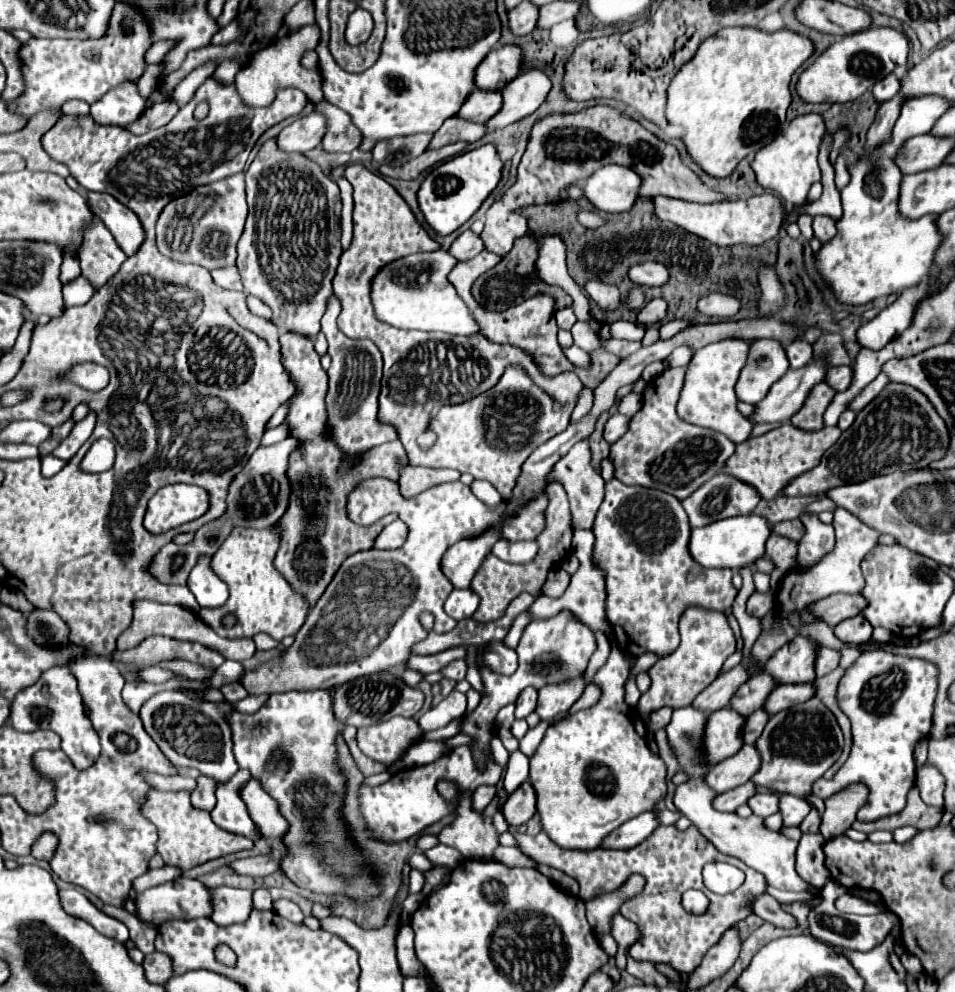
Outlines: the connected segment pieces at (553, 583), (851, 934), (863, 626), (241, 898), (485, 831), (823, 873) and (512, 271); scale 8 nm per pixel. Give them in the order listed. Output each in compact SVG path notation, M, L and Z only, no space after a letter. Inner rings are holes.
M551 569L549 571L549 579L545 583L545 591L543 595L549 595L549 597L561 597L569 585L569 573L563 571L563 569Z
M829 895L829 899L821 899L821 903L817 903L811 913L809 913L809 931L813 933L813 937L823 939L825 943L833 943L833 945L841 945L847 949L855 949L855 951L871 951L873 947L881 945L881 941L885 941L885 937L889 935L891 927L895 925L897 917L893 913L879 913L879 915L845 915L841 911L837 911L835 907L835 897Z
M857 615L857 617L849 617L845 621L841 621L835 629L835 637L841 639L843 643L851 643L851 645L859 645L871 639L871 623L865 621L865 617Z
M235 887L213 889L213 915L211 915L211 919L217 925L235 925L237 921L245 921L245 917L249 917L251 907L253 907L253 891L249 891L249 889L235 889Z
M471 793L457 807L457 819L439 833L439 843L457 849L465 859L493 859L499 837L491 819L471 811Z
M803 835L797 847L797 873L811 885L823 887L827 883L827 869L823 863L823 835Z
M521 237L513 243L513 249L501 259L501 263L493 269L489 269L487 273L483 273L475 283L473 283L473 297L477 297L477 301L483 305L483 309L487 311L505 311L533 295L539 295L541 291L551 295L555 299L555 309L565 309L571 307L571 299L559 289L559 287L551 287L543 281L539 281L539 277L535 275L535 261L537 261L537 243L529 237Z

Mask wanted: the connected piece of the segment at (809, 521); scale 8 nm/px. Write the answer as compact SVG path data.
M801 515L801 521L807 529L807 537L799 541L797 567L801 571L811 569L813 563L821 561L825 553L831 553L835 545L835 531L832 525L821 523L817 515Z

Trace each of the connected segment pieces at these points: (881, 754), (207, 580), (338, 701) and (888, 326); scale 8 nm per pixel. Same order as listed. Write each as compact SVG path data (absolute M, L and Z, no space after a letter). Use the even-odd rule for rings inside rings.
M885 651L861 653L859 659L845 671L845 677L841 677L841 685L837 687L837 701L841 705L841 711L849 717L851 729L853 729L851 753L831 781L815 781L813 795L827 799L833 793L837 793L839 789L843 789L845 785L849 785L853 781L861 781L871 791L869 791L867 803L857 811L859 821L877 821L885 815L899 813L905 807L907 791L915 785L913 745L919 739L929 735L935 691L937 691L937 669L931 663L889 655Z
M203 557L191 571L187 587L195 596L200 607L217 608L229 597L227 585L211 571L209 557Z
M371 673L365 677L357 677L335 691L333 699L333 711L335 717L343 725L353 725L353 727L369 727L383 723L395 715L401 717L413 717L423 705L423 693L419 689L407 687L395 673Z
M921 281L919 285L905 289L893 305L885 307L875 319L863 323L857 331L859 345L877 351L877 349L885 347L893 337L899 335L899 325L901 325L901 333L903 333L911 323L913 307L919 303L921 297L927 295L927 289L929 289L927 281Z

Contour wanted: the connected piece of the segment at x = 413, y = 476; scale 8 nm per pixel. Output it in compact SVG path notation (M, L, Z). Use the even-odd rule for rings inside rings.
M407 465L401 471L399 477L399 485L403 491L403 497L411 497L421 493L423 489L429 489L431 485L439 485L439 483L447 483L447 481L457 481L459 479L459 471L451 471L451 469L429 469L429 467L413 467Z

